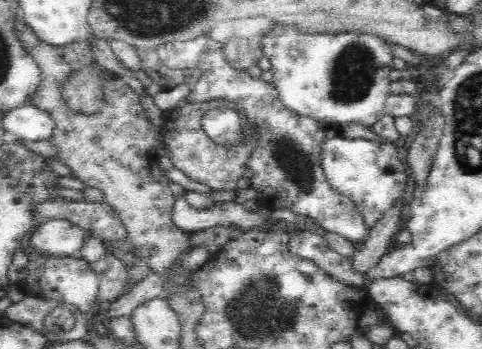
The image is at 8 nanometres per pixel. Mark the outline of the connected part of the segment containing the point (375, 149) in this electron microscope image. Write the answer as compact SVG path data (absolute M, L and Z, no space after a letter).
M336 133L330 139L322 143L322 169L324 170L328 183L334 191L340 193L345 198L350 198L358 211L363 215L365 228L371 230L375 223L386 213L387 209L393 204L393 201L403 192L408 177L408 165L402 163L398 157L398 148L394 142L382 140L377 142L374 139L364 137L347 138Z

